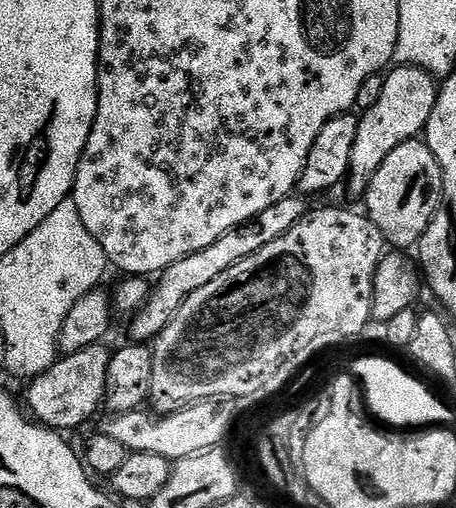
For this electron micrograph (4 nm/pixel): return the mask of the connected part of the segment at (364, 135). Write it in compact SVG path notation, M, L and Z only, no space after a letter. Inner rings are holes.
M395 65L385 75L384 92L380 92L380 100L376 100L372 108L361 111L358 120L356 145L352 148L348 175L348 187L352 193L365 195L372 176L376 176L380 164L388 160L388 152L392 152L392 148L400 148L400 144L415 141L425 131L432 108L436 108L439 89L434 75L418 66Z

